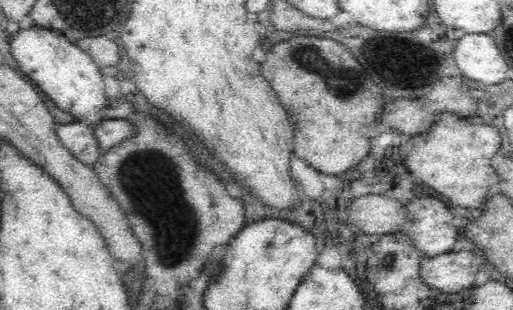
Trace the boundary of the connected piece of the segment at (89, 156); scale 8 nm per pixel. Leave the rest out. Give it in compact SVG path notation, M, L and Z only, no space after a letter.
M80 121L59 124L56 128L62 145L83 164L91 166L102 155L94 134L96 128Z

